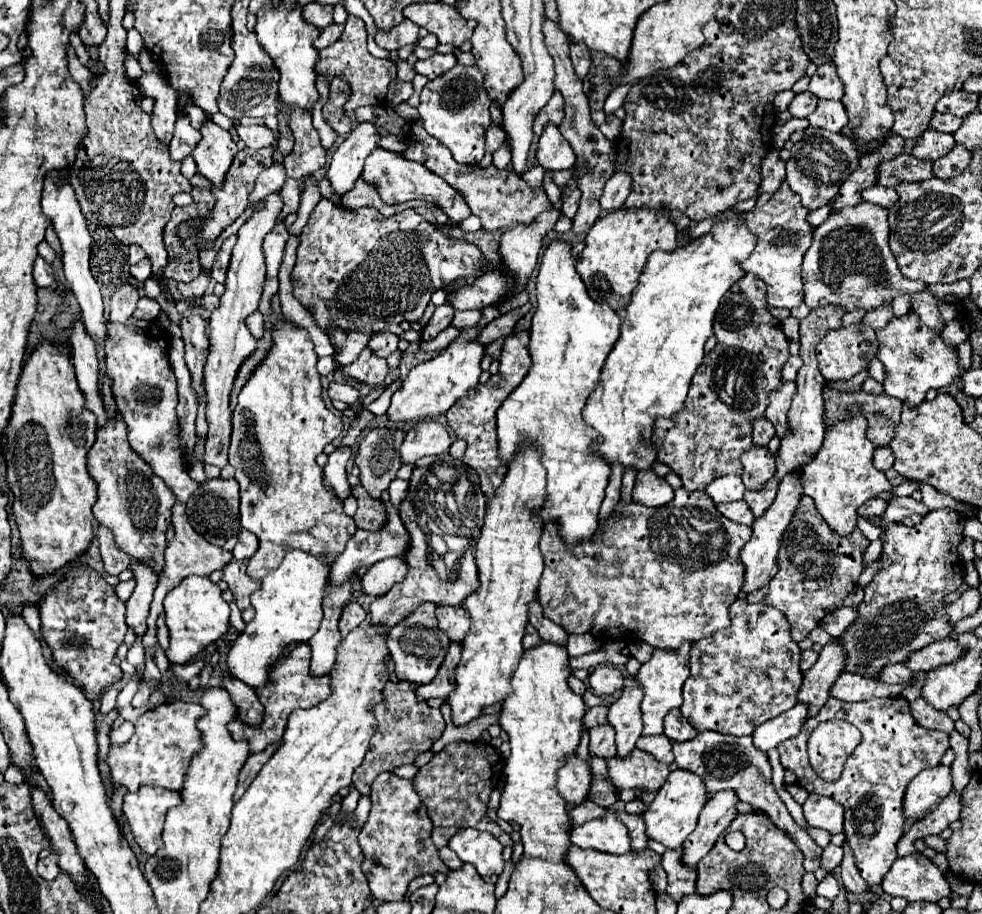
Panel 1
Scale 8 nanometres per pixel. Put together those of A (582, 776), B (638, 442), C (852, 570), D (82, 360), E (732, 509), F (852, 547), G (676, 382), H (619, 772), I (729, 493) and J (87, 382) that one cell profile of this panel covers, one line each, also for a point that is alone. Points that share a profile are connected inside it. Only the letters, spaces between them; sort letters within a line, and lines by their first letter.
A
B G
C F
D J
E
H
I

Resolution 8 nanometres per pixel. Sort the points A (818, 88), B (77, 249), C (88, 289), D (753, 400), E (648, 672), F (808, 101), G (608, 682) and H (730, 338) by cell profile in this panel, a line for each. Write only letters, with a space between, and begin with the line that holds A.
A
B C
D H
E
F
G

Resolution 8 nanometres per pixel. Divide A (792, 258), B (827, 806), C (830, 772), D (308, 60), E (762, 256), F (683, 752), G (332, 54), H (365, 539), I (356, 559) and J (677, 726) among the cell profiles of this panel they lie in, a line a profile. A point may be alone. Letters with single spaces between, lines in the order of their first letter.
A E
B
C
D
F
G
H I
J

